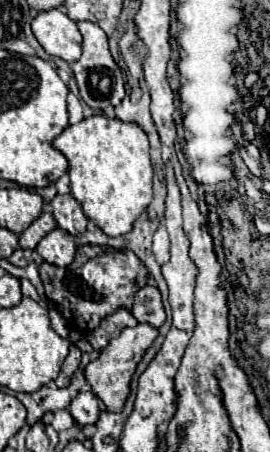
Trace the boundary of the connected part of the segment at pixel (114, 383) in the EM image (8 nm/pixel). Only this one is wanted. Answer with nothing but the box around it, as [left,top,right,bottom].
[84,324,158,412]

